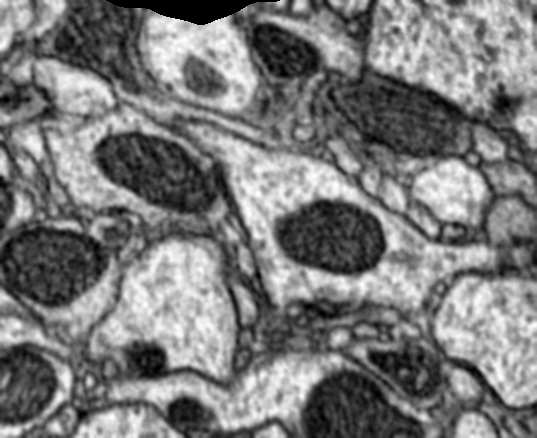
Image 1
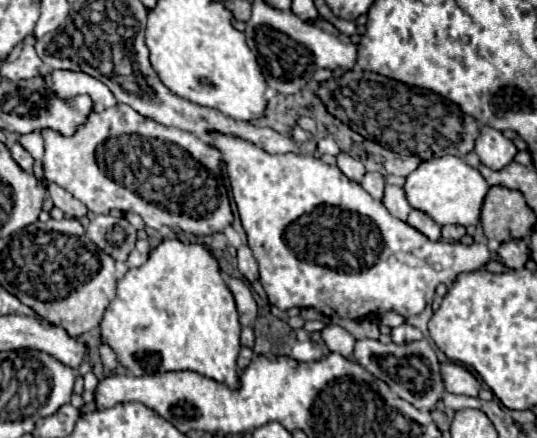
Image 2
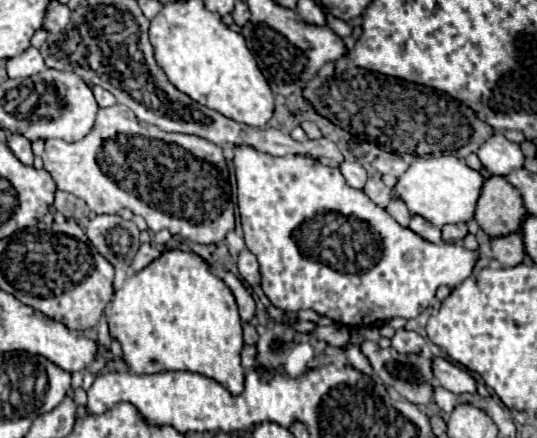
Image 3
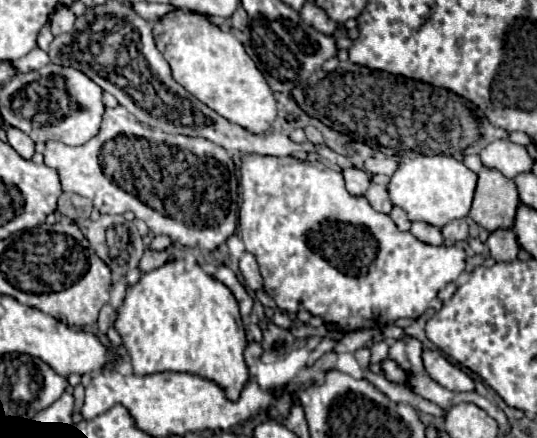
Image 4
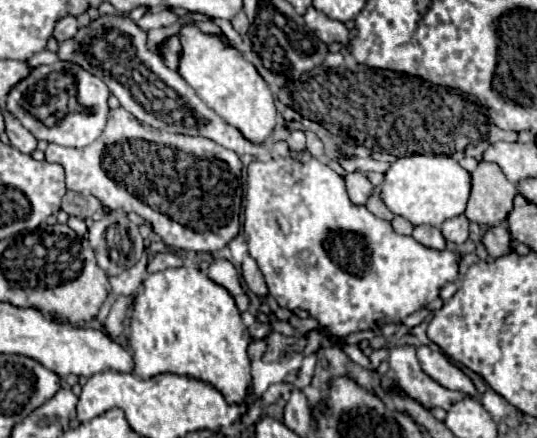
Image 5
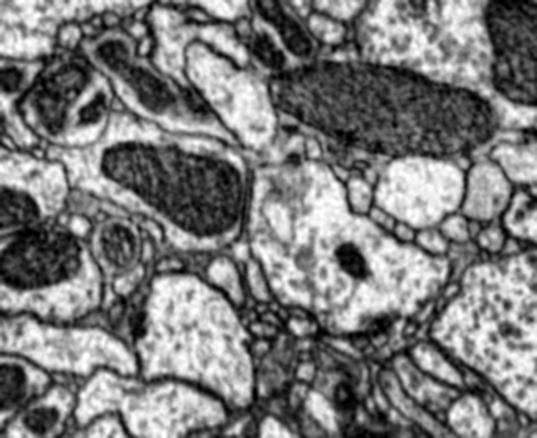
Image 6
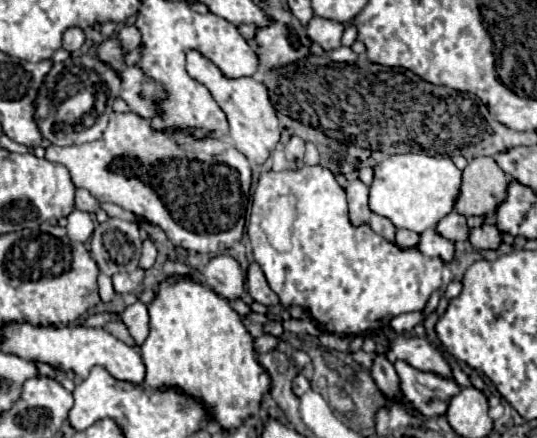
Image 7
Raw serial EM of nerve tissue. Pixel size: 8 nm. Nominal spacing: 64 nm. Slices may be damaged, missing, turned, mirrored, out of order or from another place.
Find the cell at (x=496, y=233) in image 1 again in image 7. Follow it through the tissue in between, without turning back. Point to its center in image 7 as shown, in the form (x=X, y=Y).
(x=484, y=183)

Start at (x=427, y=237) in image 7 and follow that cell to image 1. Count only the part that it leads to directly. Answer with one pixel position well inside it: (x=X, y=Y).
(x=419, y=214)

